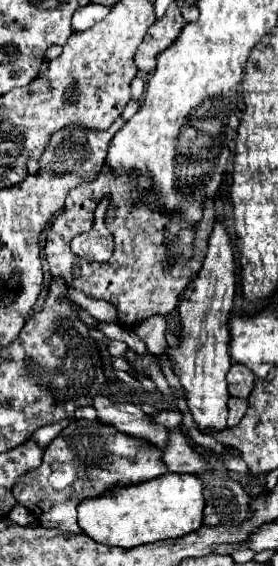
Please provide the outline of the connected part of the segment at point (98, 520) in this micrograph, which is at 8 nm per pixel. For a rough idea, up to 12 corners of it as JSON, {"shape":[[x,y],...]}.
{"shape":[[166,472],[84,500],[94,542],[136,548],[202,526],[202,480]]}

